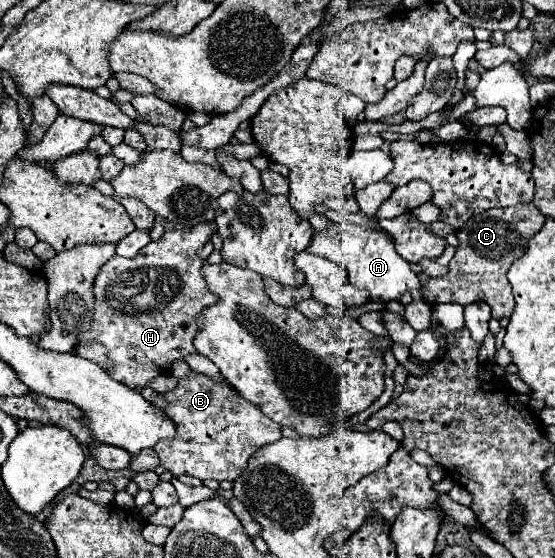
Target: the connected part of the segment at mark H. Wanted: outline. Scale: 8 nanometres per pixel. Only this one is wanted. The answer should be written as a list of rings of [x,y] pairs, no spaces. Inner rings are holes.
[[[201,222],[185,230],[177,230],[177,228],[165,230],[165,234],[159,240],[149,242],[145,248],[141,248],[141,252],[135,258],[115,256],[97,274],[93,284],[93,294],[95,294],[93,322],[87,332],[77,336],[79,340],[77,344],[87,344],[87,342],[103,344],[107,348],[107,360],[109,360],[109,368],[105,370],[117,382],[133,390],[141,390],[149,386],[149,382],[153,382],[157,376],[169,372],[173,362],[197,354],[193,346],[193,338],[197,332],[195,316],[203,308],[217,302],[217,296],[207,290],[207,284],[201,276],[201,266],[205,262],[197,256],[197,250],[211,240],[213,232],[215,228],[209,222]]]

